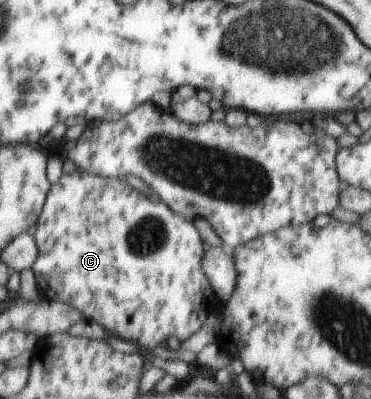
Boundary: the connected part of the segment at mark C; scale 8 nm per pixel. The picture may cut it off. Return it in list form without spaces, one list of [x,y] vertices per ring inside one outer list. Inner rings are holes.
[[[79,169],[72,175],[64,175],[62,181],[53,185],[53,189],[48,197],[47,207],[44,209],[43,216],[40,217],[39,226],[35,236],[40,245],[40,259],[36,261],[33,267],[37,281],[41,286],[46,298],[67,302],[68,305],[84,313],[86,321],[98,321],[103,327],[108,329],[107,333],[124,340],[134,342],[142,348],[156,349],[156,347],[166,347],[170,336],[174,336],[182,342],[190,339],[194,333],[200,331],[210,315],[217,312],[223,312],[225,309],[224,302],[219,298],[214,283],[210,281],[208,273],[204,271],[204,255],[206,255],[206,245],[204,239],[194,223],[181,214],[176,213],[172,207],[164,203],[157,195],[152,192],[153,198],[144,195],[134,189],[124,178],[108,178],[98,175],[92,175],[88,171]]]

